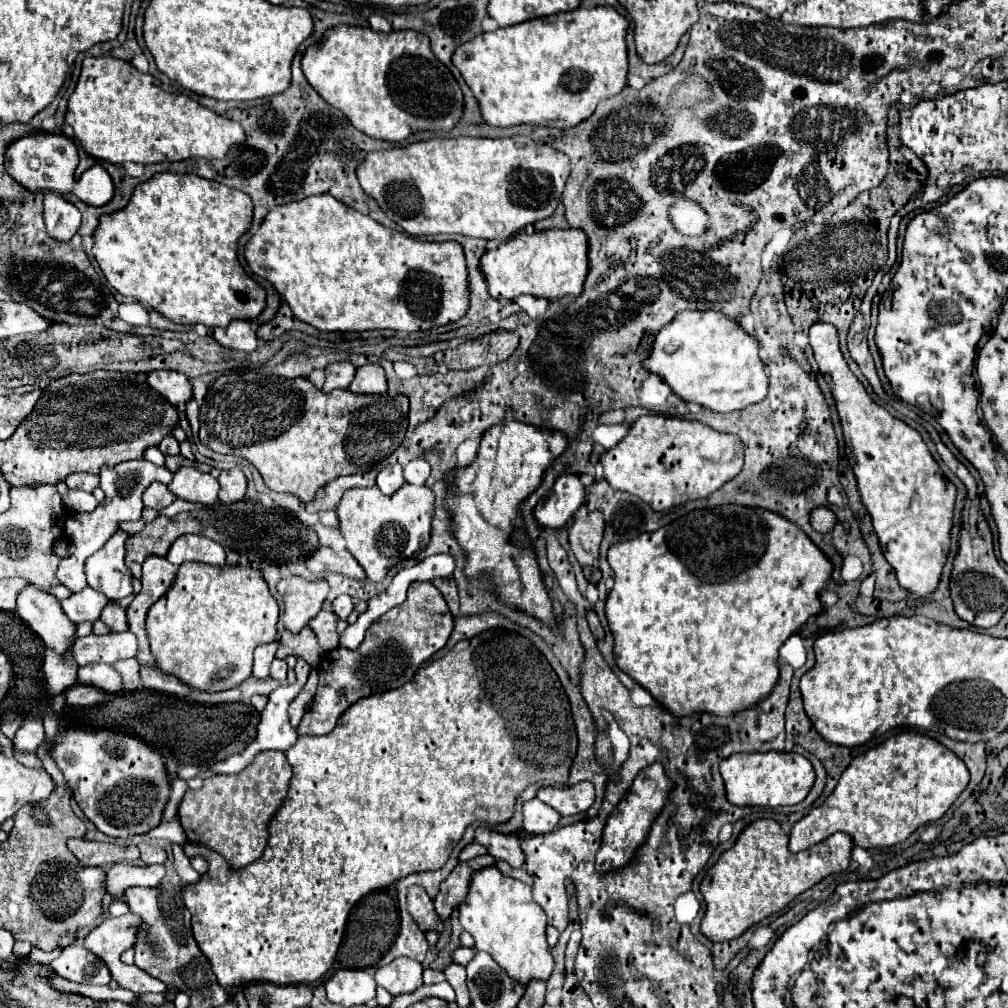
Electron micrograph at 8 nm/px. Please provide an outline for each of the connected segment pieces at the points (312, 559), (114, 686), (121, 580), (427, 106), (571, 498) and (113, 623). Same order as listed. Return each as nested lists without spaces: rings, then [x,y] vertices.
[[[314,548],[314,552],[310,552],[304,562],[306,562],[308,570],[318,574],[318,576],[322,576],[326,572],[342,572],[342,574],[346,574],[350,578],[366,580],[364,570],[360,568],[356,558],[346,548],[342,548],[342,550]]]
[[[88,664],[78,670],[78,682],[102,688],[106,692],[122,690],[122,676],[108,664]]]
[[[116,532],[96,554],[86,560],[88,586],[106,594],[108,600],[120,600],[132,594],[132,572],[124,566],[126,532]]]
[[[334,26],[326,30],[320,44],[314,42],[304,50],[302,72],[312,88],[334,108],[342,110],[354,128],[372,138],[402,142],[410,132],[450,130],[462,116],[462,92],[450,70],[436,60],[428,36],[416,30],[392,30],[388,34],[362,26]]]
[[[576,474],[572,476],[558,476],[554,490],[544,498],[544,502],[536,504],[534,518],[544,528],[562,528],[570,516],[582,506],[584,486]]]
[[[108,602],[106,608],[102,610],[102,622],[106,622],[112,628],[112,632],[124,632],[124,630],[128,630],[126,608],[122,608],[116,602]]]

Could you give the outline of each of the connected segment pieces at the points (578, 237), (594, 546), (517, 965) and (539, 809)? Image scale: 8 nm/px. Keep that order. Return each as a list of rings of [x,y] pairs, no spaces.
[[[550,228],[534,234],[518,232],[484,254],[484,260],[480,260],[480,272],[484,272],[484,278],[488,280],[488,292],[492,298],[512,300],[520,294],[532,294],[556,300],[564,294],[578,296],[588,274],[588,242],[582,230],[572,228]]]
[[[590,512],[586,518],[576,520],[568,528],[570,548],[580,562],[580,566],[592,566],[598,558],[598,548],[604,532],[604,516],[602,512]]]
[[[496,866],[482,868],[472,874],[472,884],[468,896],[458,906],[462,928],[472,934],[476,948],[488,952],[512,978],[522,984],[530,980],[548,980],[552,974],[552,956],[546,942],[546,914],[534,902],[532,888],[524,886],[520,880],[504,876]]]
[[[532,798],[524,802],[524,830],[528,834],[546,834],[552,832],[558,826],[560,814],[548,808],[546,804],[540,804],[540,800]]]

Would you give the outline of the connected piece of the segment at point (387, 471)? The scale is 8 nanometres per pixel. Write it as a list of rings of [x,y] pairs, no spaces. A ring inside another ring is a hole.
[[[392,464],[392,466],[386,466],[384,470],[380,470],[380,474],[376,478],[376,484],[384,494],[394,494],[404,484],[402,466],[400,464]]]

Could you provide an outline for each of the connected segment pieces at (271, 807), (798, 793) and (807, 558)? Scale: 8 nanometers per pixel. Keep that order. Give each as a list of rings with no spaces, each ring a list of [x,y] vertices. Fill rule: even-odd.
[[[260,752],[240,774],[216,774],[204,780],[200,790],[188,790],[180,802],[178,816],[190,842],[204,844],[224,856],[232,868],[244,868],[262,856],[268,840],[268,820],[280,808],[292,768],[284,752]]]
[[[754,752],[754,754],[732,754],[720,762],[720,774],[726,784],[726,798],[736,806],[788,806],[802,802],[812,784],[812,764],[794,752]]]
[[[736,504],[694,510],[656,532],[640,534],[638,538],[612,544],[608,550],[608,562],[610,568],[614,570],[614,586],[606,598],[606,618],[614,634],[616,664],[634,682],[638,682],[644,690],[648,690],[664,710],[668,710],[674,716],[692,716],[702,712],[716,716],[736,716],[738,712],[744,712],[760,704],[760,700],[768,696],[768,692],[774,688],[778,680],[778,648],[784,644],[784,640],[790,634],[798,632],[810,616],[816,616],[822,610],[818,594],[824,590],[832,574],[830,560],[808,540],[808,536],[798,526],[764,508],[750,508]]]

